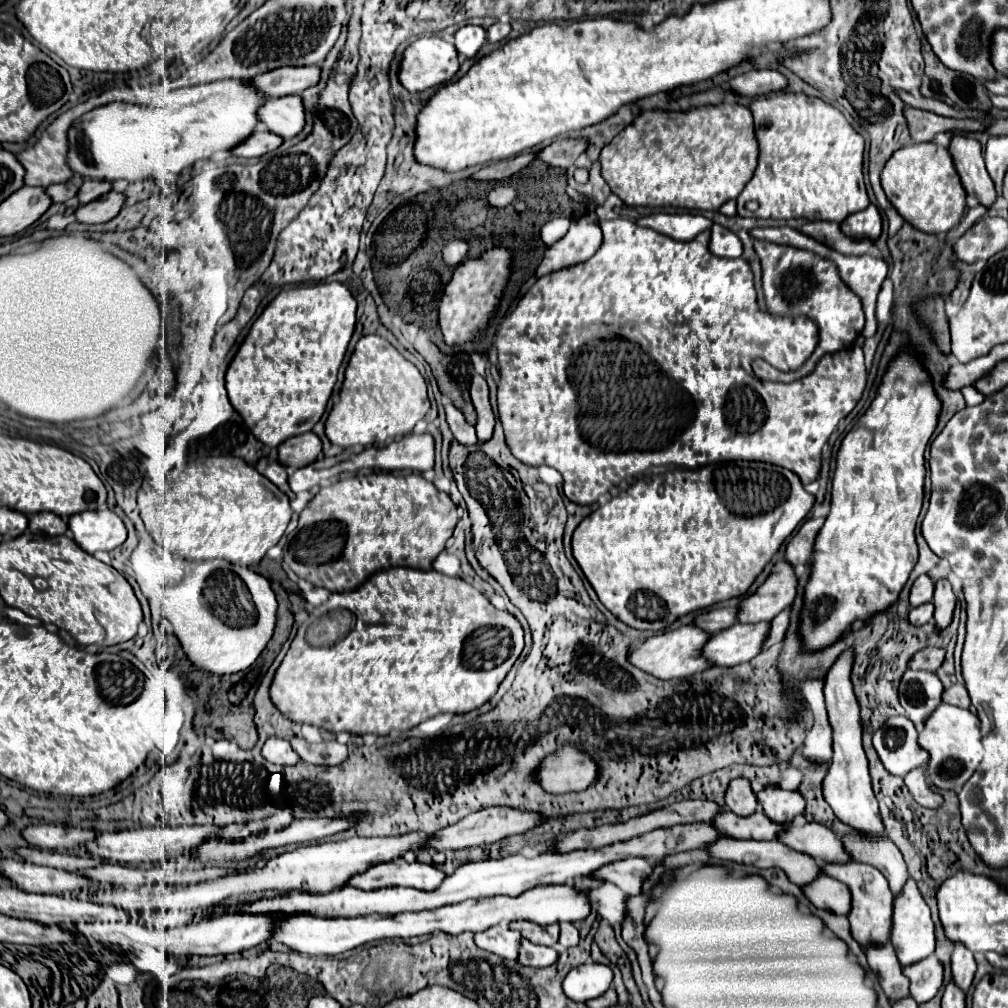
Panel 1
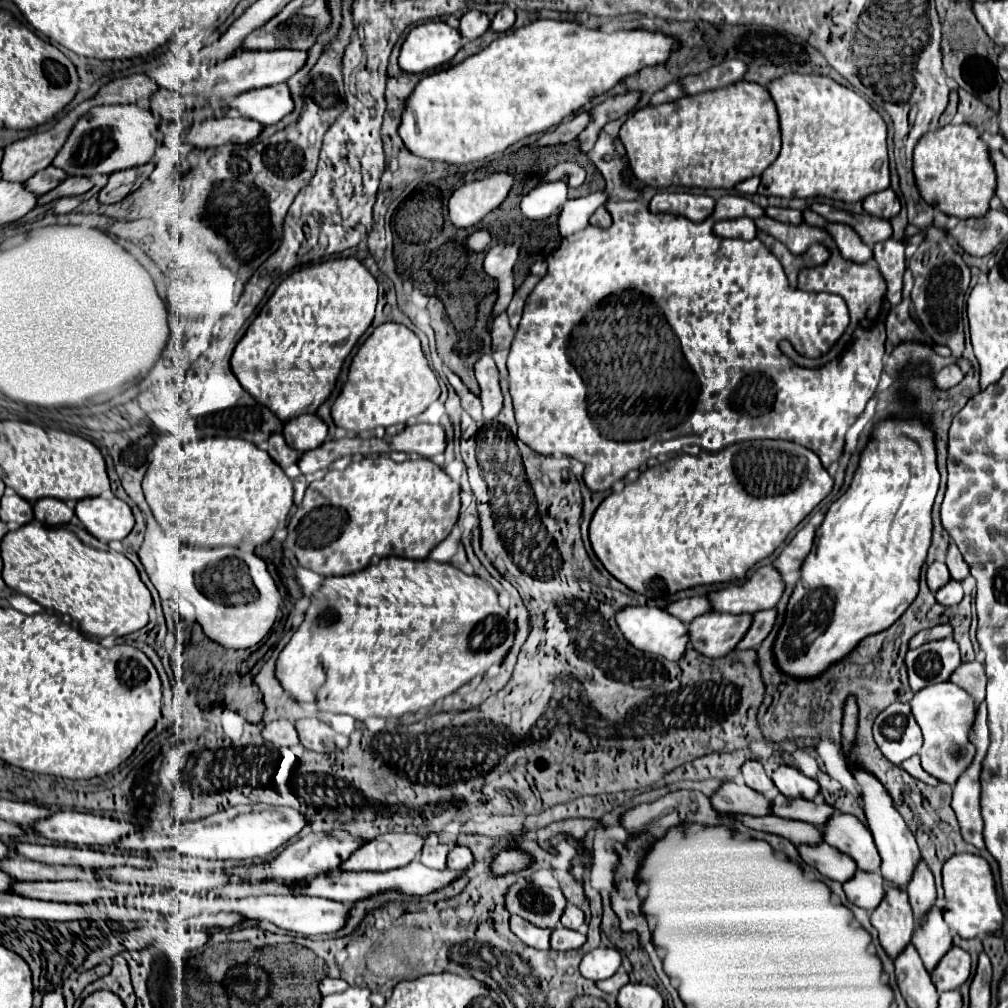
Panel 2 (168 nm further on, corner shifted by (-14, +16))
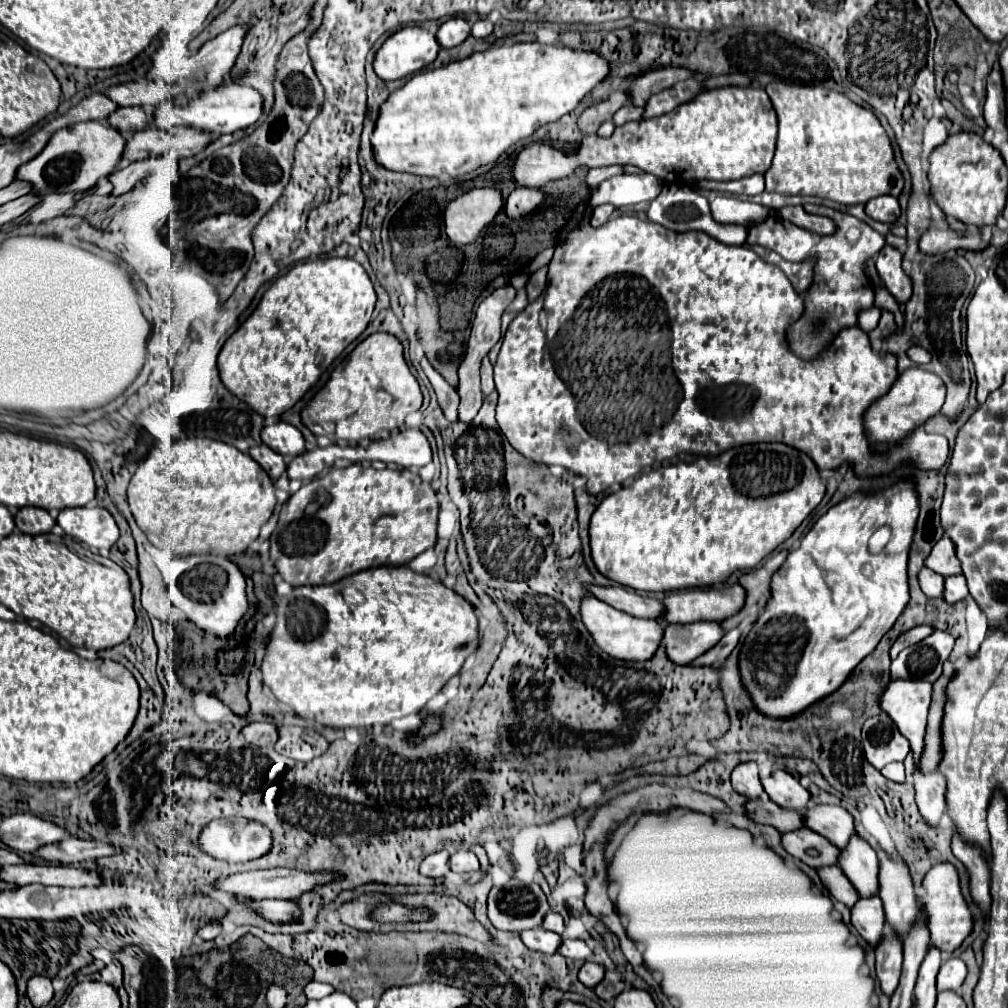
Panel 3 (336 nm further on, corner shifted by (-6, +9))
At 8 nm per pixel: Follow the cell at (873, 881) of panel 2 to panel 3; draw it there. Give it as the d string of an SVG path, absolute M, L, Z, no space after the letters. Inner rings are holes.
M878 897L860 899L852 909L852 925L872 947L878 947L884 939L884 909Z

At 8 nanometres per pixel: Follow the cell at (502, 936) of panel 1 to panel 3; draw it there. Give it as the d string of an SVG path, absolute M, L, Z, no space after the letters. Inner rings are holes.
M536 927L536 929L522 931L522 941L524 941L526 947L530 947L532 951L556 953L556 951L558 951L558 943L562 943L562 935L558 935L558 933L554 933L554 931L546 931L546 929L542 929L542 927Z

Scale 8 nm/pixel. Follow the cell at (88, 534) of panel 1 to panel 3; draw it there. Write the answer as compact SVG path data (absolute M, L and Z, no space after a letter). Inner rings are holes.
M102 507L62 509L56 523L66 535L94 549L110 549L118 539L118 525Z

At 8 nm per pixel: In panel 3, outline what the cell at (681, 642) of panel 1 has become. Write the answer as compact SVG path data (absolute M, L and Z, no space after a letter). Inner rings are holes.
M582 597L580 617L582 617L586 631L592 635L594 643L604 653L608 653L610 657L616 657L616 659L634 659L634 661L650 659L654 655L654 651L658 649L658 645L662 641L662 633L664 633L664 629L652 619L638 619L638 617L626 615L626 613L622 613L606 603L600 603L598 599L590 599L590 597Z

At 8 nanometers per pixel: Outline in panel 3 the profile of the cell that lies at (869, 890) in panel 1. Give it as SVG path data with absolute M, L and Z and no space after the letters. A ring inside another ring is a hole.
M898 935L884 937L876 947L876 973L884 995L892 995L898 987L902 971L902 939Z

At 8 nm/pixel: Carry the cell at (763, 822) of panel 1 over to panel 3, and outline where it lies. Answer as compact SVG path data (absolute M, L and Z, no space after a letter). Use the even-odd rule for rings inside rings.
M816 805L812 811L806 811L806 827L822 833L840 849L856 835L852 815L840 805Z

